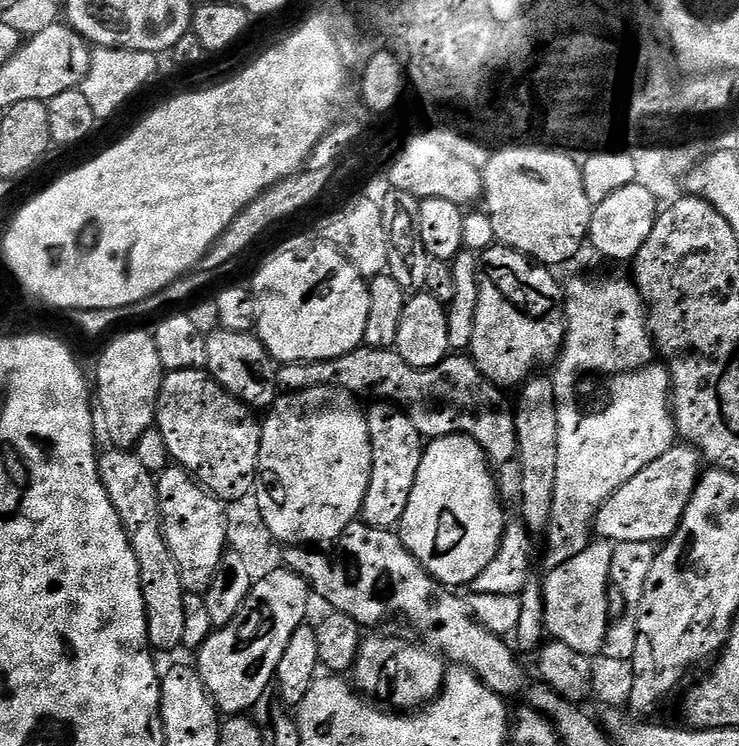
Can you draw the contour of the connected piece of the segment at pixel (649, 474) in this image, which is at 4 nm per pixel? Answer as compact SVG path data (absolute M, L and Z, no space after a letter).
M675 446L662 457L650 462L644 470L634 475L630 482L615 490L613 496L598 510L594 521L595 535L613 545L624 542L646 542L656 546L669 540L678 530L682 514L686 514L686 506L696 489L696 481L702 475L700 464L702 465L702 457L691 446Z

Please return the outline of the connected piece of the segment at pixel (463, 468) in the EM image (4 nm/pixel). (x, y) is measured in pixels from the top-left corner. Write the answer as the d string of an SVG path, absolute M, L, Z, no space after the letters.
M443 436L427 441L422 466L418 466L418 478L414 478L414 490L410 490L410 502L406 502L406 514L402 514L398 525L398 535L413 558L438 583L460 590L463 584L471 586L486 566L494 562L506 527L503 507L497 477L482 446L469 436Z

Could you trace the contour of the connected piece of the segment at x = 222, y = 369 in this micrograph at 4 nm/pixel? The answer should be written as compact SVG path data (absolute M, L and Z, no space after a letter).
M225 328L206 336L206 371L229 394L253 410L267 410L278 399L277 365L262 346L260 337L252 332L231 332Z

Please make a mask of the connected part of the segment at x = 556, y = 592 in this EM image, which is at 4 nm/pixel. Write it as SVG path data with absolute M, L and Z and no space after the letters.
M591 541L580 554L551 569L542 582L544 625L547 633L553 639L562 641L564 645L589 658L601 653L610 623L608 589L612 554L613 547L607 546L605 541Z

